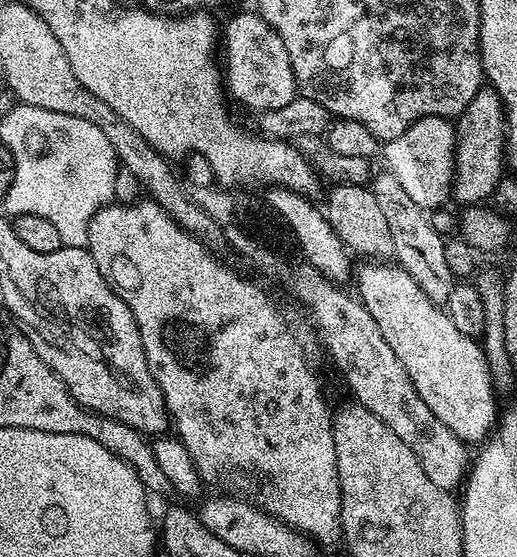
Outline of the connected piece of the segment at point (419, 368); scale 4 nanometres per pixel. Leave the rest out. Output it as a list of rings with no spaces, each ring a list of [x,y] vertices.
[[[366,260],[361,265],[356,270],[357,297],[376,320],[397,359],[404,364],[421,399],[446,427],[456,432],[460,441],[485,442],[498,424],[500,405],[483,343],[459,332],[445,309],[428,300],[420,284],[416,284],[402,266],[390,260]]]

